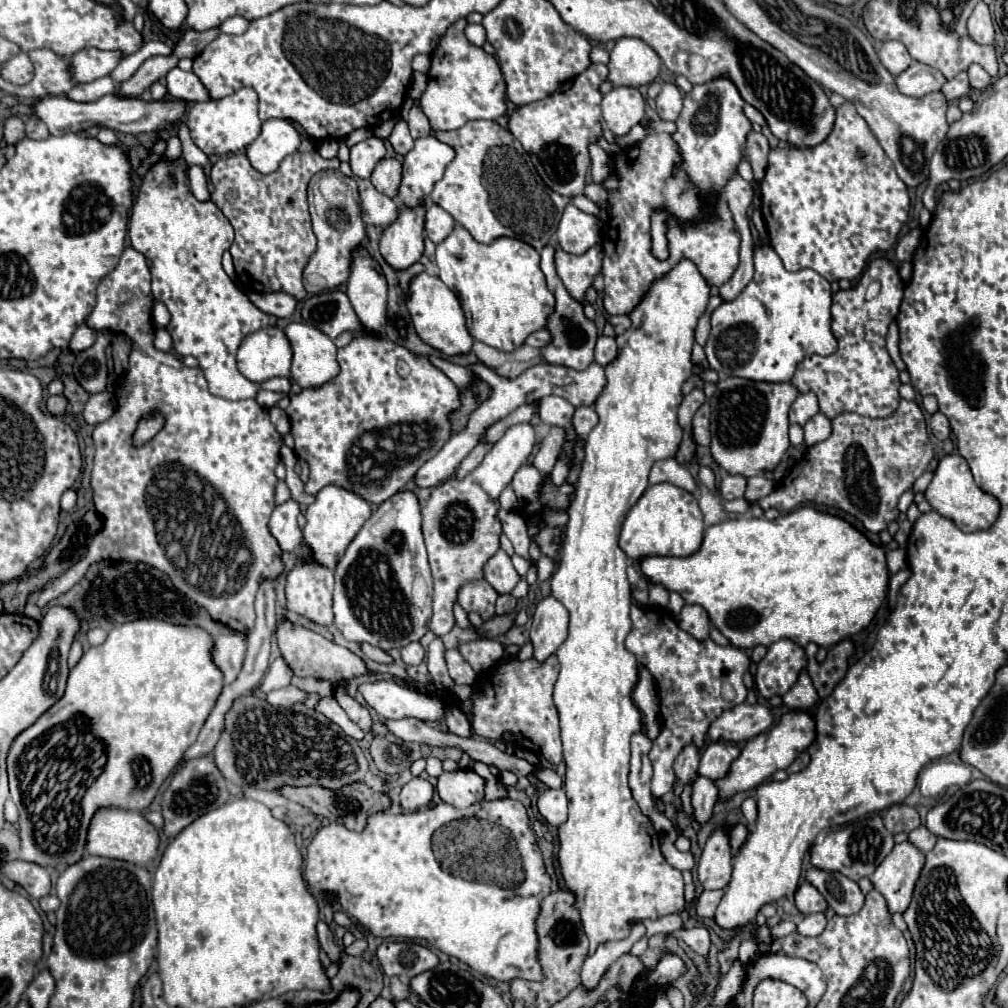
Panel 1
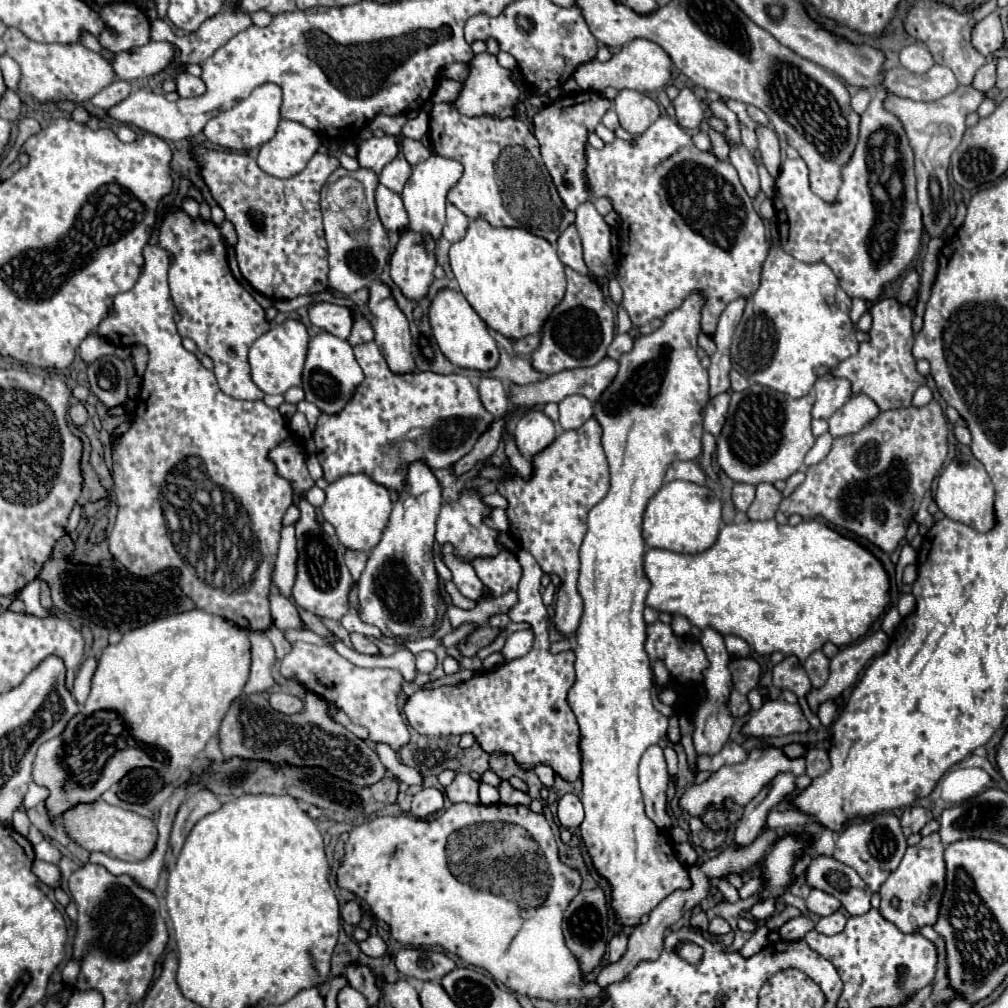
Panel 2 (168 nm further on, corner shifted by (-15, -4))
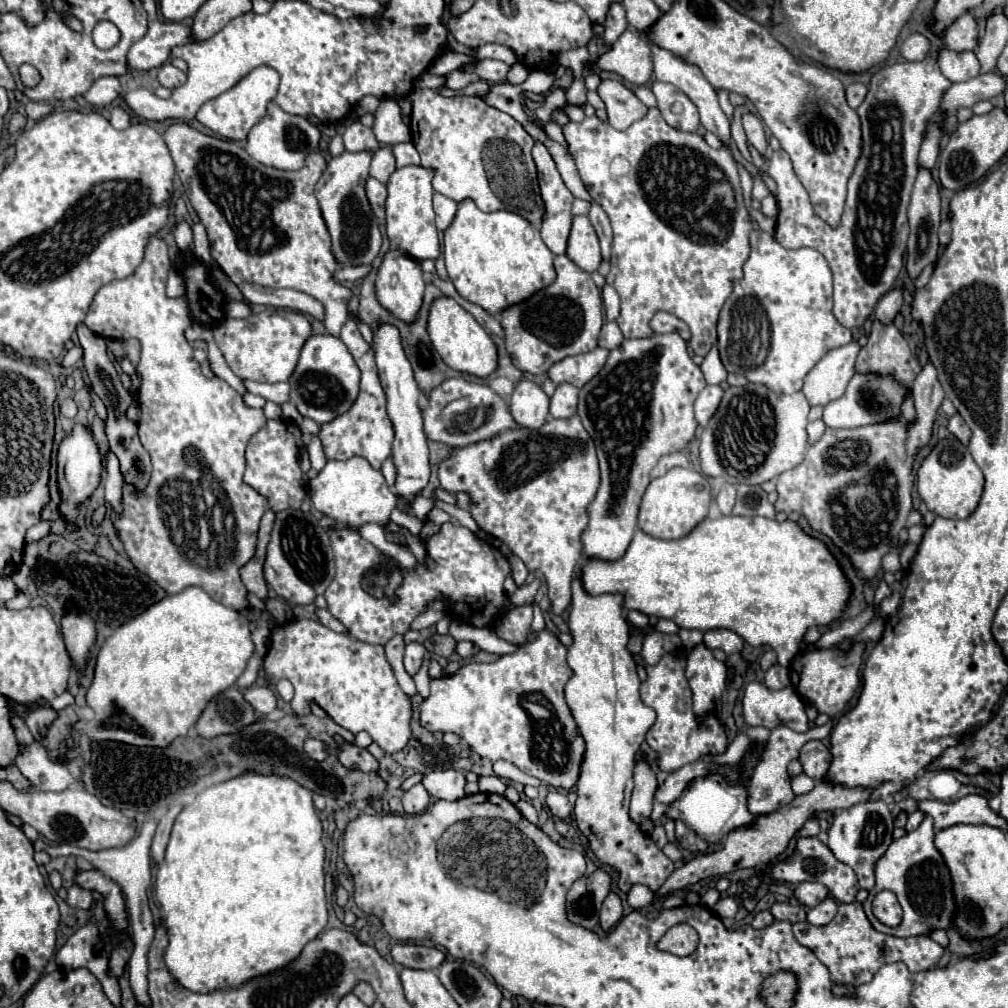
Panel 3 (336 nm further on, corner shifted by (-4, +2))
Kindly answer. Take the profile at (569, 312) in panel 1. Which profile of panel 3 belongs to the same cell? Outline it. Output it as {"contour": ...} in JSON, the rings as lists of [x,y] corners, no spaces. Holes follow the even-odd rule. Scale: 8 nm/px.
{"contour":[[[567,255],[555,257],[555,271],[557,279],[549,287],[501,311],[507,353],[513,365],[523,373],[547,373],[557,361],[597,347],[597,337],[603,325],[601,291],[595,287],[591,275],[579,269]]]}

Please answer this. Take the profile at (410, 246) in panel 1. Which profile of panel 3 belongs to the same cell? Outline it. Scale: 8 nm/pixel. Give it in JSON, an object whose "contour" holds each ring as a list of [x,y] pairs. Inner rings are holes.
{"contour":[[[387,251],[383,257],[383,263],[377,271],[377,281],[375,281],[375,293],[377,301],[397,319],[409,323],[417,319],[417,313],[423,303],[423,293],[425,293],[425,281],[423,281],[423,271],[417,261],[407,257],[401,251]]]}

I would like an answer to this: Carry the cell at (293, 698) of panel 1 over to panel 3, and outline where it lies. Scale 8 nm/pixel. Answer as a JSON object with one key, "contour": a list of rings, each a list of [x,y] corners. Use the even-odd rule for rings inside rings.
{"contour":[[[249,687],[243,691],[245,701],[249,701],[249,705],[253,705],[257,715],[267,715],[277,707],[275,695],[269,687]]]}

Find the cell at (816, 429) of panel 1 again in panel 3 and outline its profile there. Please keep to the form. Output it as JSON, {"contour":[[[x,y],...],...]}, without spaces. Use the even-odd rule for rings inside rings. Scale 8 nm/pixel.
{"contour":[[[855,373],[855,377],[847,385],[847,391],[839,399],[833,399],[829,405],[825,405],[823,421],[827,427],[843,427],[843,429],[891,421],[901,415],[901,403],[907,395],[909,387],[895,381],[895,377],[889,375],[881,377],[877,373]]]}

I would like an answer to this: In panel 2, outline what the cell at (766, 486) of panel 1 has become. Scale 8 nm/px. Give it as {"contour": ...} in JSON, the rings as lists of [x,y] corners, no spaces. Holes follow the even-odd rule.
{"contour":[[[758,483],[756,485],[756,499],[746,511],[748,519],[758,521],[758,519],[774,519],[774,513],[782,501],[782,493],[770,485],[770,483]]]}

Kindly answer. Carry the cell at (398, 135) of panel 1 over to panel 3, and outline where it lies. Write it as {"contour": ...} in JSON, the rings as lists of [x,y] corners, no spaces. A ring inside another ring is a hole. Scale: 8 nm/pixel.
{"contour":[[[411,141],[393,145],[393,155],[397,159],[397,167],[407,167],[407,165],[417,165],[419,163],[419,153]]]}

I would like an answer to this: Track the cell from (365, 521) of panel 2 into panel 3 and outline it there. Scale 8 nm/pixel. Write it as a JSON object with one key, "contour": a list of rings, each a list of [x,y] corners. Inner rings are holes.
{"contour":[[[351,457],[347,461],[329,459],[327,465],[309,481],[309,495],[313,507],[327,517],[333,517],[341,525],[357,529],[365,523],[387,525],[391,511],[397,507],[397,497],[389,489],[383,473],[373,469],[363,457]]]}

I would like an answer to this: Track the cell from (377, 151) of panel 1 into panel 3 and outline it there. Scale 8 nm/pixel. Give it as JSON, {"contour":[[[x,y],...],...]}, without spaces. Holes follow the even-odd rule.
{"contour":[[[353,121],[345,133],[343,133],[343,141],[345,141],[345,149],[347,151],[375,151],[379,147],[371,127],[361,125],[359,121]]]}

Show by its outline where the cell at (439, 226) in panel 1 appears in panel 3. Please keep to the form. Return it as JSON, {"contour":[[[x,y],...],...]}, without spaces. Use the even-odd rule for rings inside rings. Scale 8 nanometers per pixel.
{"contour":[[[435,193],[433,195],[433,209],[437,213],[437,229],[445,231],[457,213],[457,203],[441,193]]]}

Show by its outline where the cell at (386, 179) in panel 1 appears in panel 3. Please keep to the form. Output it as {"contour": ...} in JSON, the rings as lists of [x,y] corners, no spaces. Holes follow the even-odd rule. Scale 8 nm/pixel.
{"contour":[[[379,147],[375,153],[373,153],[373,159],[371,159],[371,171],[369,175],[375,177],[377,181],[381,183],[387,183],[391,173],[395,171],[395,157],[391,153],[391,147]]]}

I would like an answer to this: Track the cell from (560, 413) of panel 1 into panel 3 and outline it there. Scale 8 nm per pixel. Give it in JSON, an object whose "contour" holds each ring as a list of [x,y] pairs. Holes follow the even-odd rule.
{"contour":[[[563,383],[557,385],[553,397],[551,397],[551,417],[555,419],[567,419],[573,417],[577,411],[577,397],[579,397],[579,389],[575,385]]]}

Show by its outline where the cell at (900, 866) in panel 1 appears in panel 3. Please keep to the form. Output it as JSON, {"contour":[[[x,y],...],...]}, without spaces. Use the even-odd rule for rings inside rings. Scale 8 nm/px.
{"contour":[[[925,815],[921,825],[903,835],[901,839],[895,839],[889,849],[883,853],[883,857],[877,861],[875,867],[875,887],[869,891],[869,899],[863,903],[867,919],[871,921],[873,929],[885,935],[893,937],[915,937],[915,935],[929,935],[935,929],[951,929],[953,927],[953,917],[955,917],[955,897],[953,897],[953,887],[951,887],[951,873],[933,845],[933,819]],[[889,889],[897,895],[901,907],[903,907],[903,923],[895,929],[881,925],[873,913],[871,913],[871,901],[873,897]]]}

